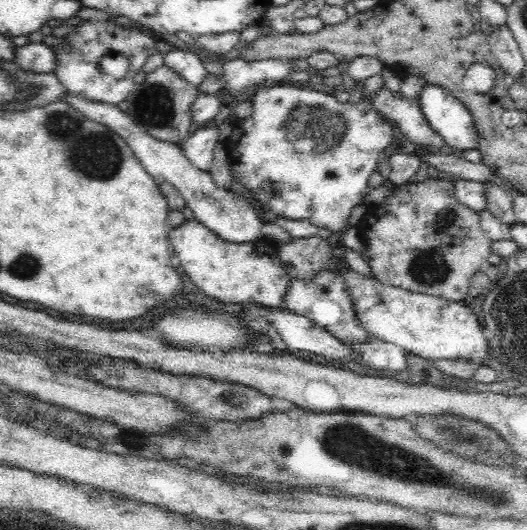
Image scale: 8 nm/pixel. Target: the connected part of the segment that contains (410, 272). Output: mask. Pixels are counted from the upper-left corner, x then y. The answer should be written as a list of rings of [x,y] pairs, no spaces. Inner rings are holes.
[[[448,179],[394,187],[394,193],[378,207],[370,207],[356,227],[364,237],[362,257],[378,281],[456,303],[468,303],[472,277],[486,265],[494,243],[486,237],[480,215],[456,199],[456,185]]]

